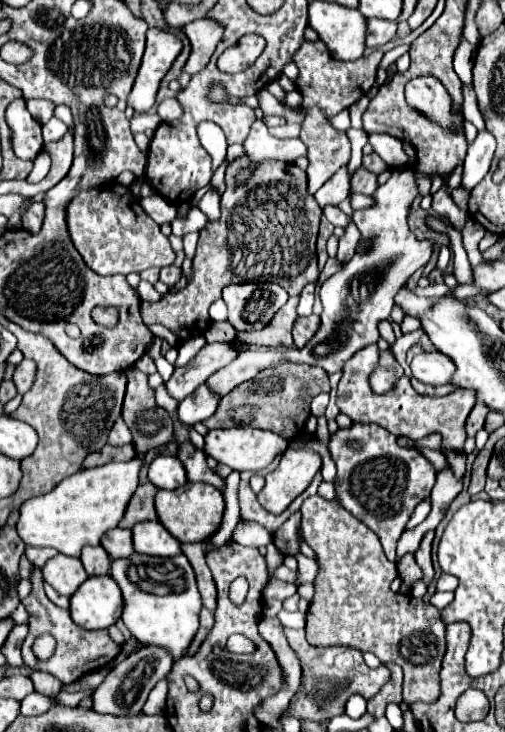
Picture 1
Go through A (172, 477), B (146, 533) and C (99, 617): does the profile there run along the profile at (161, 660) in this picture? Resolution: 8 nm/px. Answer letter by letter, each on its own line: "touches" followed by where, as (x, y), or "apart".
A: apart
B: apart
C: apart

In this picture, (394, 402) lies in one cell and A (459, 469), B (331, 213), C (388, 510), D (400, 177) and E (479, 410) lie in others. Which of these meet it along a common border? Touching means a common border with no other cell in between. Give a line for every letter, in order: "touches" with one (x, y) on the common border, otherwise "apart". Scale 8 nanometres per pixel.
A: touches (454, 451)
B: apart
C: touches (378, 424)
D: touches (355, 352)
E: touches (467, 418)

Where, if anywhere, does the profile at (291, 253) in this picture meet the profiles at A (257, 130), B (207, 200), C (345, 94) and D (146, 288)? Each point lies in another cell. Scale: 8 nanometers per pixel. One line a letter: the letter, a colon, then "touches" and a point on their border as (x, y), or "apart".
A: touches (268, 160)
B: touches (215, 221)
C: touches (307, 184)
D: touches (152, 301)

